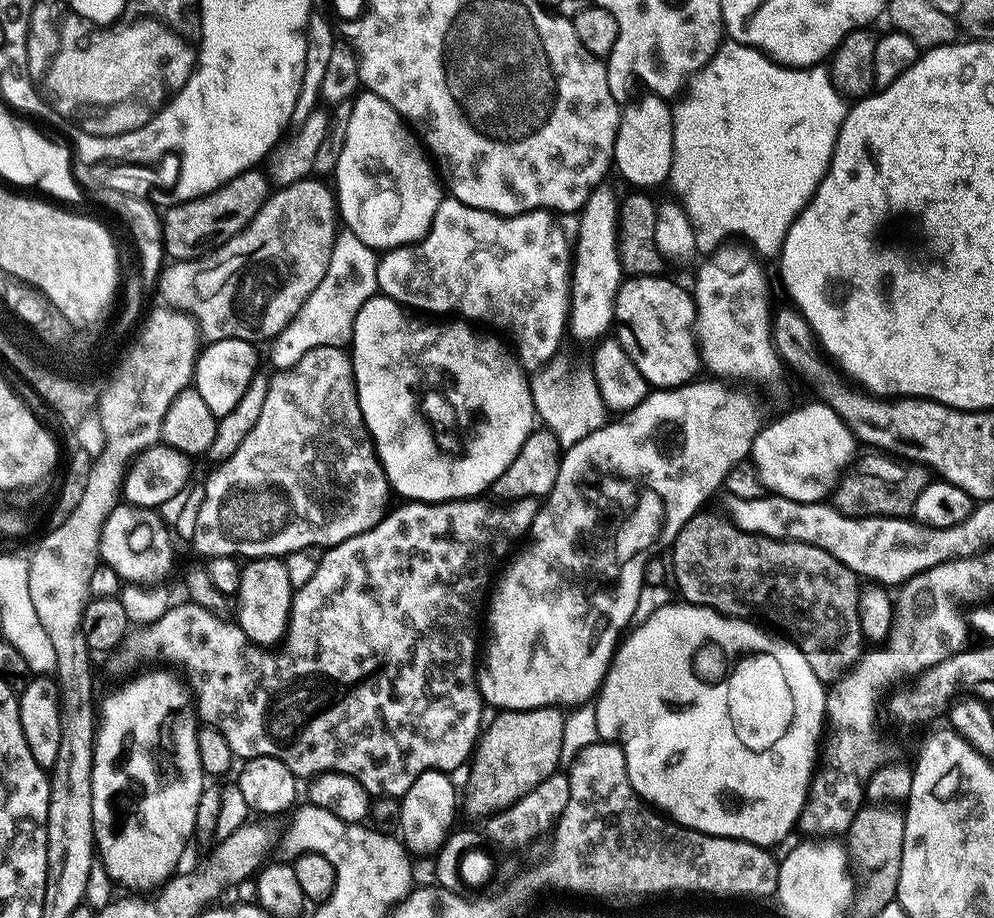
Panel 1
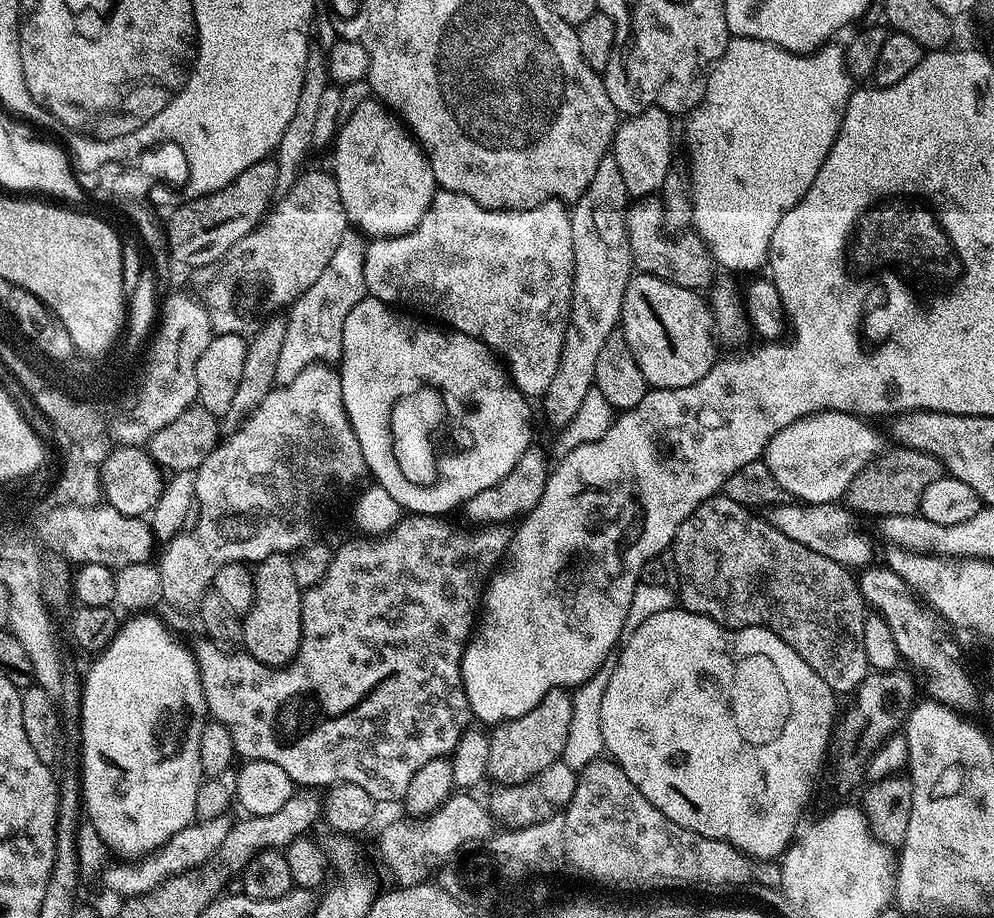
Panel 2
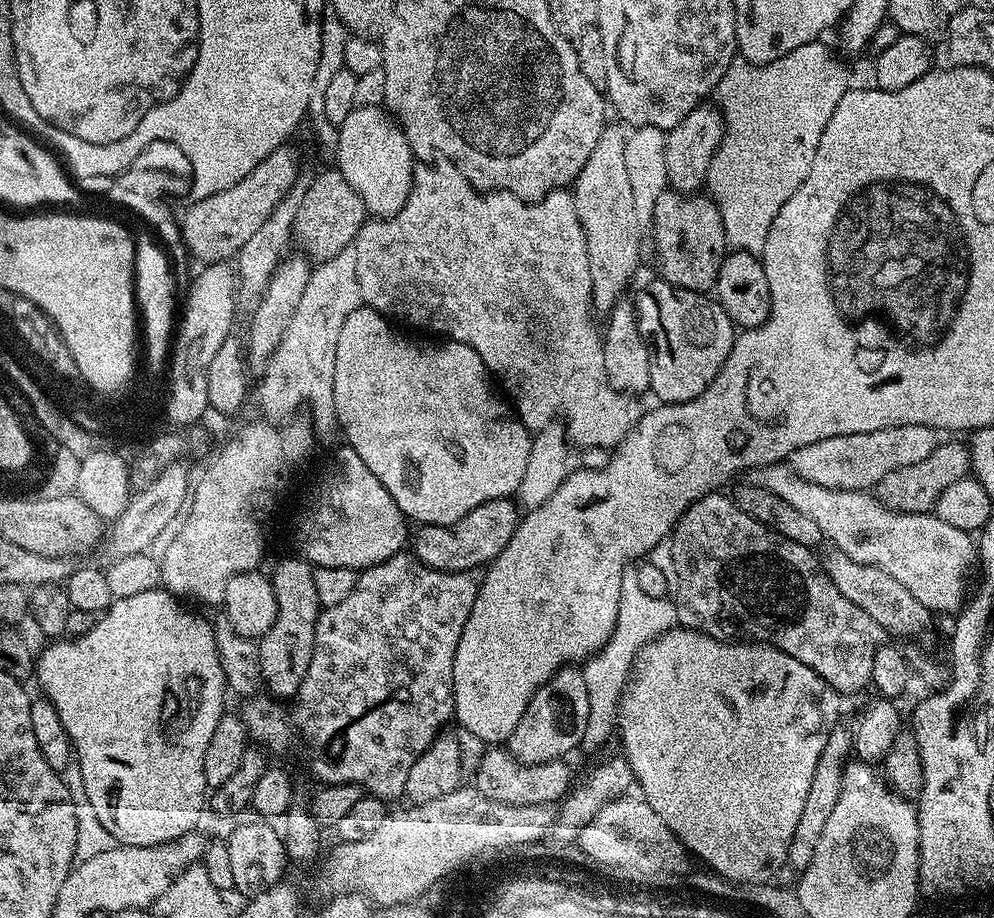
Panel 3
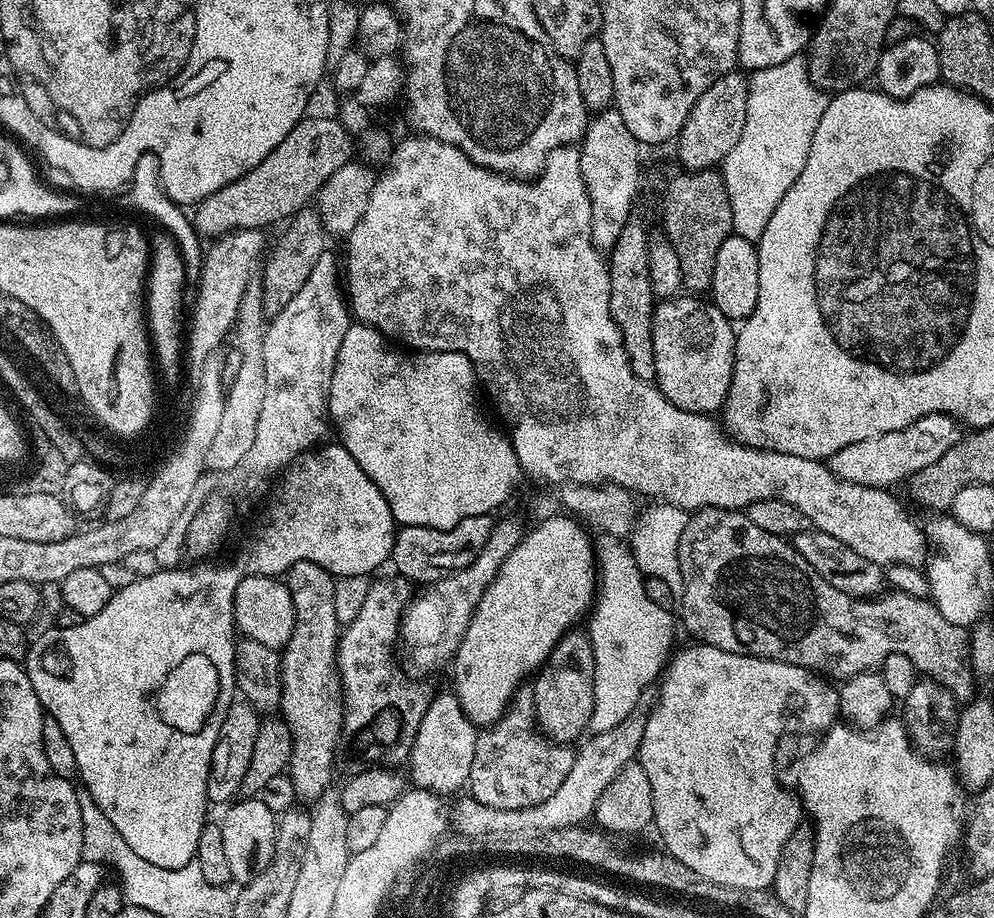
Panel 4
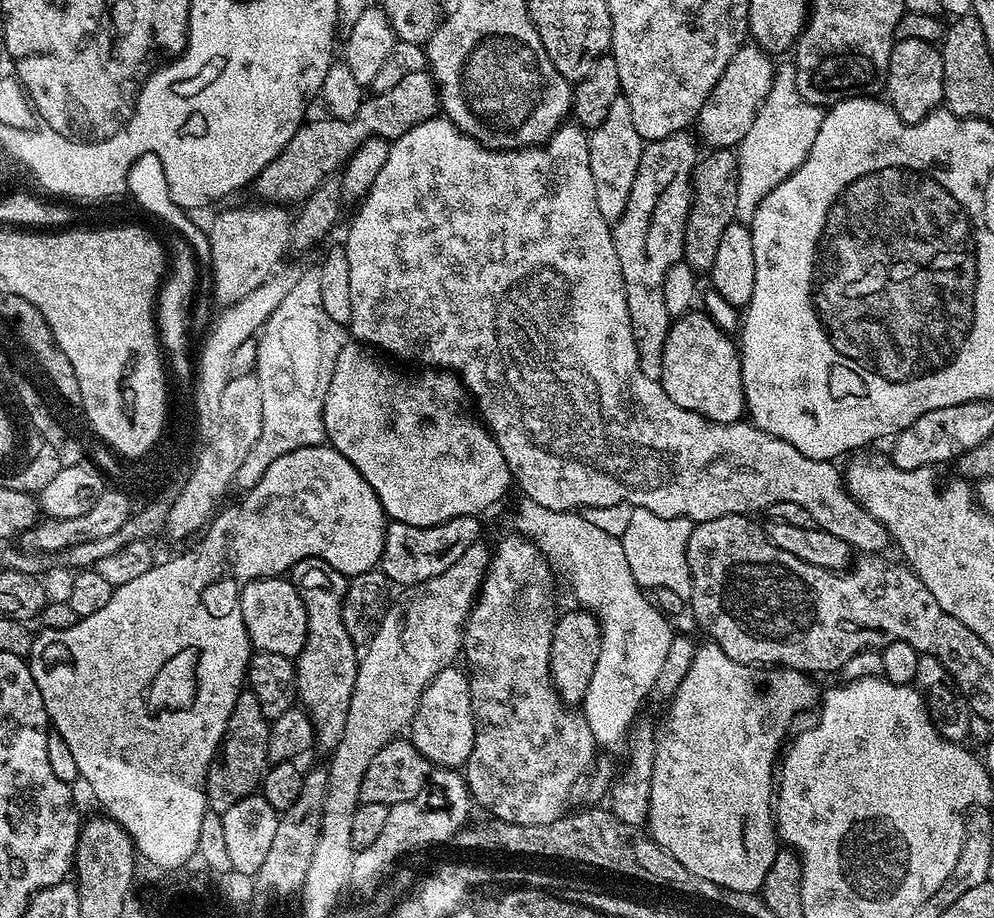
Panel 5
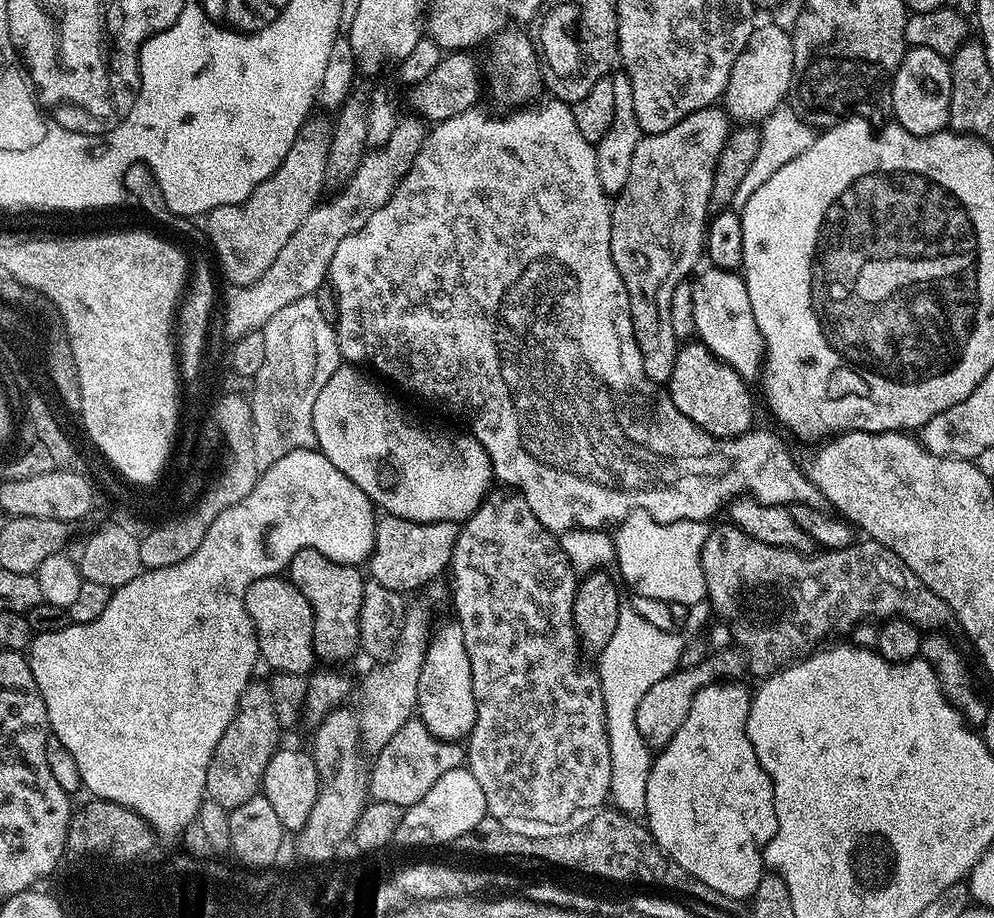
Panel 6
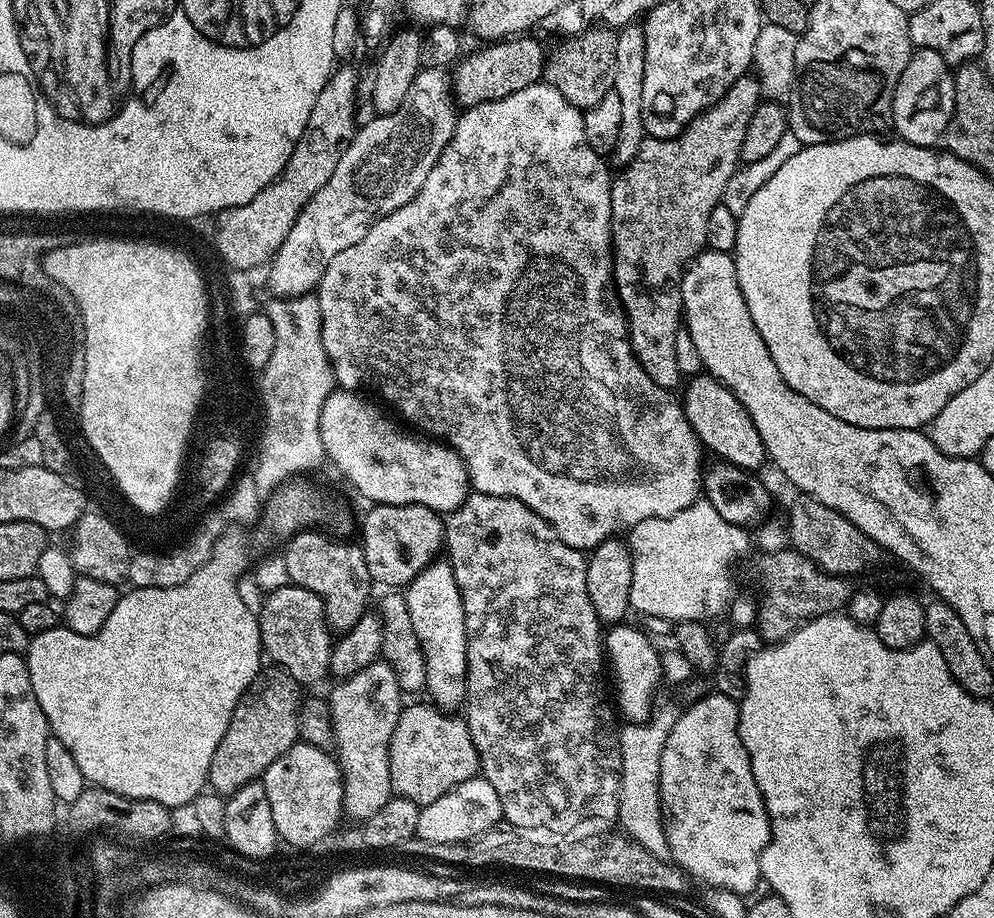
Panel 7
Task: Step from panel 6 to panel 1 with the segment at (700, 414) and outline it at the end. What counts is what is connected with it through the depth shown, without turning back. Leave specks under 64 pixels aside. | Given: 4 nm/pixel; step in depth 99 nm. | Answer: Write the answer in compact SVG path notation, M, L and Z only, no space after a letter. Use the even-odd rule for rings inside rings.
M667 275L658 276L628 276L621 283L616 295L616 305L614 314L616 315L614 324L615 339L620 341L620 345L626 350L630 362L638 366L642 378L648 380L653 389L677 388L683 384L691 384L697 379L701 371L700 354L694 335L696 327L696 301L692 298L692 293L686 287L675 284L672 280L667 280Z

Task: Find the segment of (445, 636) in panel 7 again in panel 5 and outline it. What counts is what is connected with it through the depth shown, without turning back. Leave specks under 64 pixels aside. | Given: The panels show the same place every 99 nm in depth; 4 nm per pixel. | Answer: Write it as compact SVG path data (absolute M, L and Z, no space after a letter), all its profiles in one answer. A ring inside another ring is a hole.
M456 666L443 669L426 686L410 725L412 745L440 770L460 770L468 763L476 737L470 680Z

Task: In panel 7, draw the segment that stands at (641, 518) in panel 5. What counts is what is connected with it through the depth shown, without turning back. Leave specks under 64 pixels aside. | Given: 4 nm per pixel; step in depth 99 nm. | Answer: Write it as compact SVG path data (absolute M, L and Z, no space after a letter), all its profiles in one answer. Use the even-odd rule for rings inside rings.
M697 499L696 503L686 506L673 516L666 518L646 518L633 524L626 536L632 549L632 581L630 582L630 608L633 613L653 616L656 620L699 620L711 621L719 617L720 611L732 600L732 567L736 559L750 548L750 536L737 524L726 522L714 506L706 499Z

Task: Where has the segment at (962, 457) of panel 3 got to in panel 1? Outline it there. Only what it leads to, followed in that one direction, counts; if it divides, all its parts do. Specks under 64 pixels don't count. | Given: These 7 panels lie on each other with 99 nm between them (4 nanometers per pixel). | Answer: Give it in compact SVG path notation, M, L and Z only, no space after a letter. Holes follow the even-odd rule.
M876 450L869 453L869 456L861 455L854 466L849 467L840 477L836 491L830 497L831 503L847 516L911 517L914 502L918 502L918 494L922 494L922 490L930 482L929 469L923 464L901 462Z

